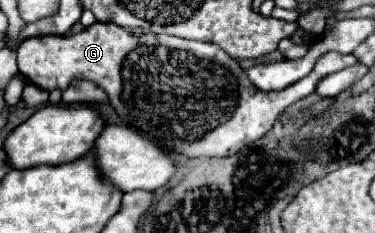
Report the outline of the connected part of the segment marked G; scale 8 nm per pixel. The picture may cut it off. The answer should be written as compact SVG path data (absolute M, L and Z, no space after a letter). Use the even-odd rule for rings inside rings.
M94 23L76 35L32 37L18 47L18 69L32 85L44 91L54 91L54 89L64 91L72 83L72 79L94 81L100 89L108 93L110 105L116 109L124 125L152 137L152 141L162 145L168 153L196 157L196 159L230 157L238 153L246 145L258 141L288 105L314 93L316 83L324 75L342 71L356 63L358 59L354 55L326 53L324 57L316 61L314 69L304 79L296 81L294 85L286 89L262 93L248 81L244 69L214 43L188 41L188 39L180 39L172 35L136 37L114 23Z

